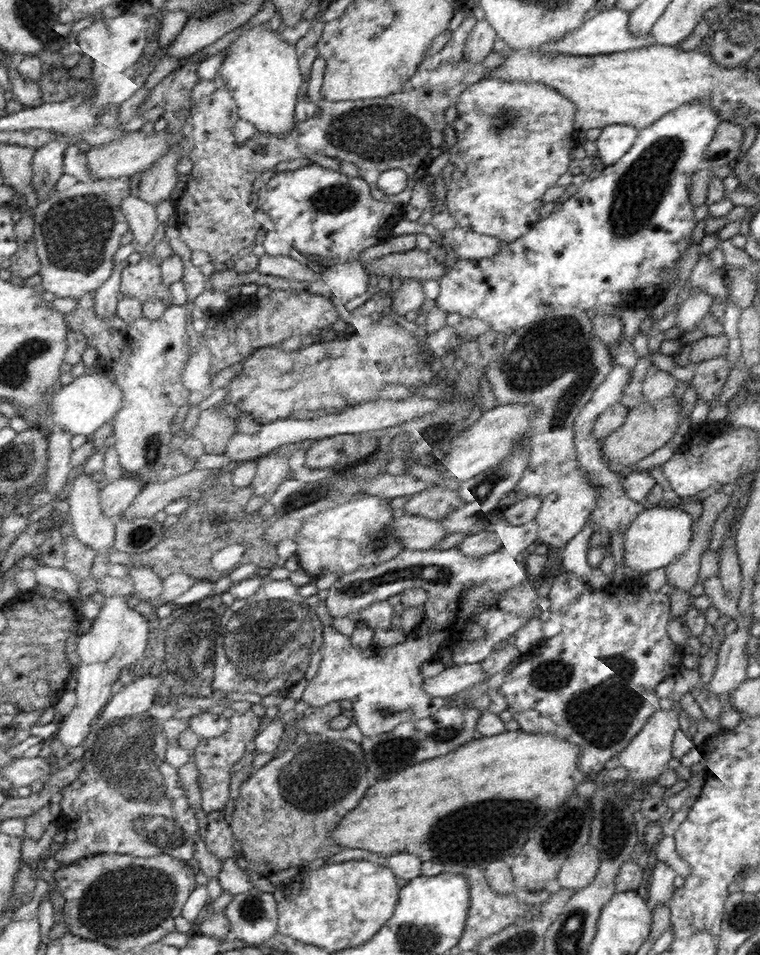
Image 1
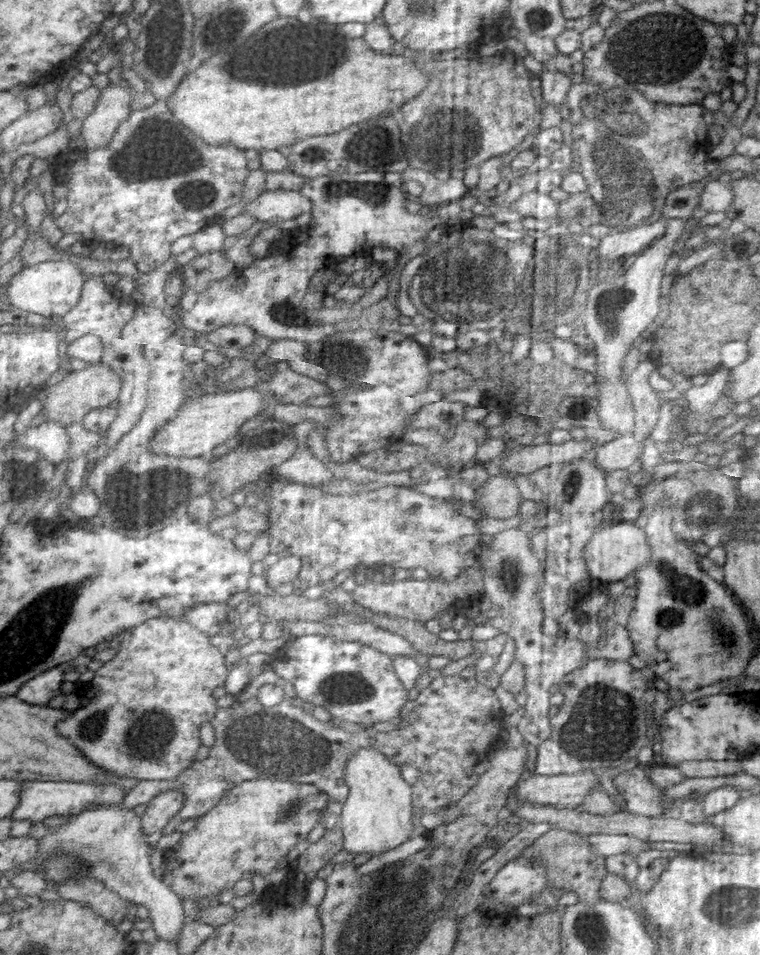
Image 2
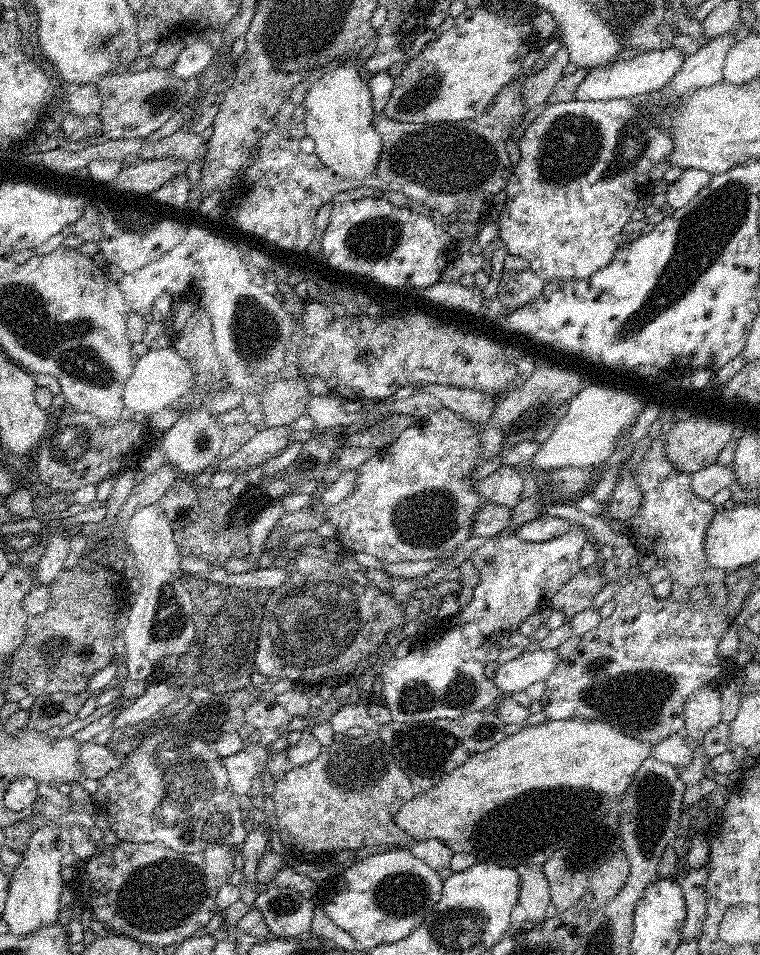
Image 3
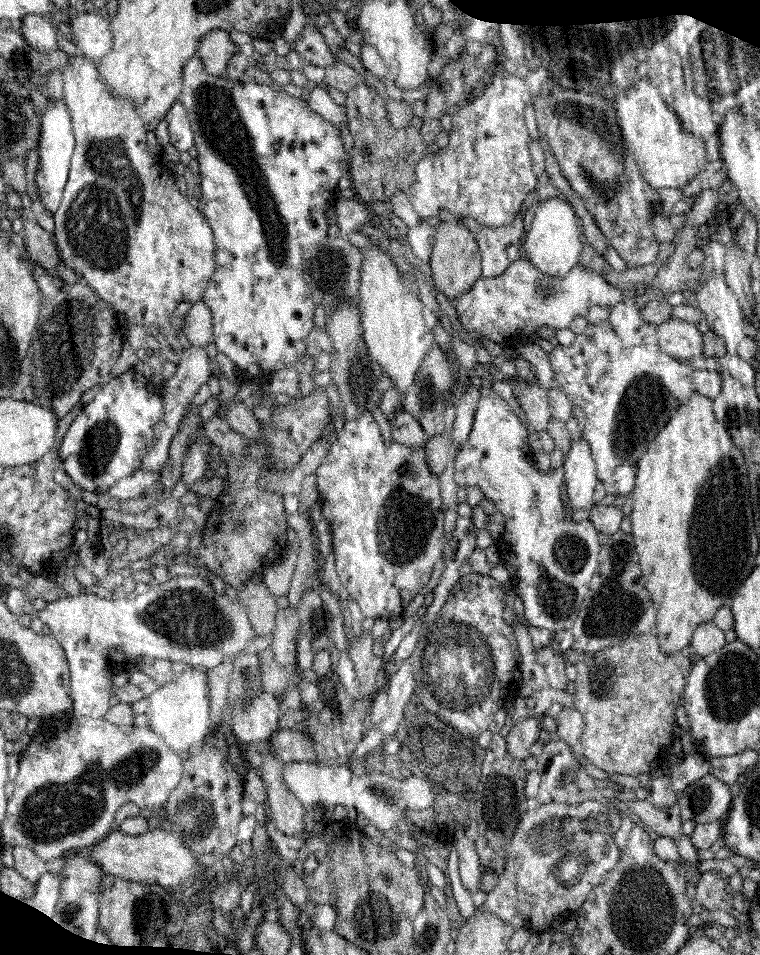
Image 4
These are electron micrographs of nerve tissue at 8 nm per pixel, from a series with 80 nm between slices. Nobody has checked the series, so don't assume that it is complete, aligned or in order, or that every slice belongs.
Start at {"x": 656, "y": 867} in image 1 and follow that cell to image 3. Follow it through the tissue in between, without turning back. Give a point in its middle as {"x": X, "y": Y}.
{"x": 697, "y": 898}

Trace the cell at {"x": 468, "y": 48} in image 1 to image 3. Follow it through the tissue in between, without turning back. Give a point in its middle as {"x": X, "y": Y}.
{"x": 536, "y": 90}

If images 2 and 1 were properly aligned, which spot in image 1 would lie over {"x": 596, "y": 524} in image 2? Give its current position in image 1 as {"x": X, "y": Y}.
{"x": 120, "y": 428}

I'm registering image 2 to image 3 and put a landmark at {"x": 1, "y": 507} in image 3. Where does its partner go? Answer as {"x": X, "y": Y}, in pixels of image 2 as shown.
{"x": 756, "y": 451}

